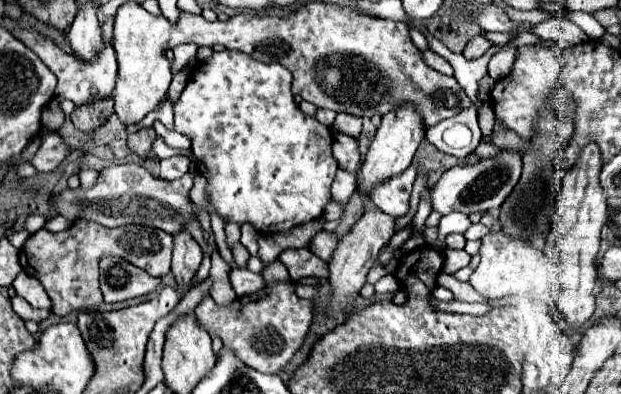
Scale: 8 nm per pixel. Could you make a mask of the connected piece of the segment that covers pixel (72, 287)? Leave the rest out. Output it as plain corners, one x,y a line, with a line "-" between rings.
80,219
62,233
40,229
30,235
30,239
20,249
20,265
28,275
36,277
44,285
54,303
52,311
56,315
68,315
72,311
88,309
103,302
99,263
104,255
122,257
154,277
164,277
170,271
172,239
172,235
154,227
122,225
116,229
106,229
94,221

